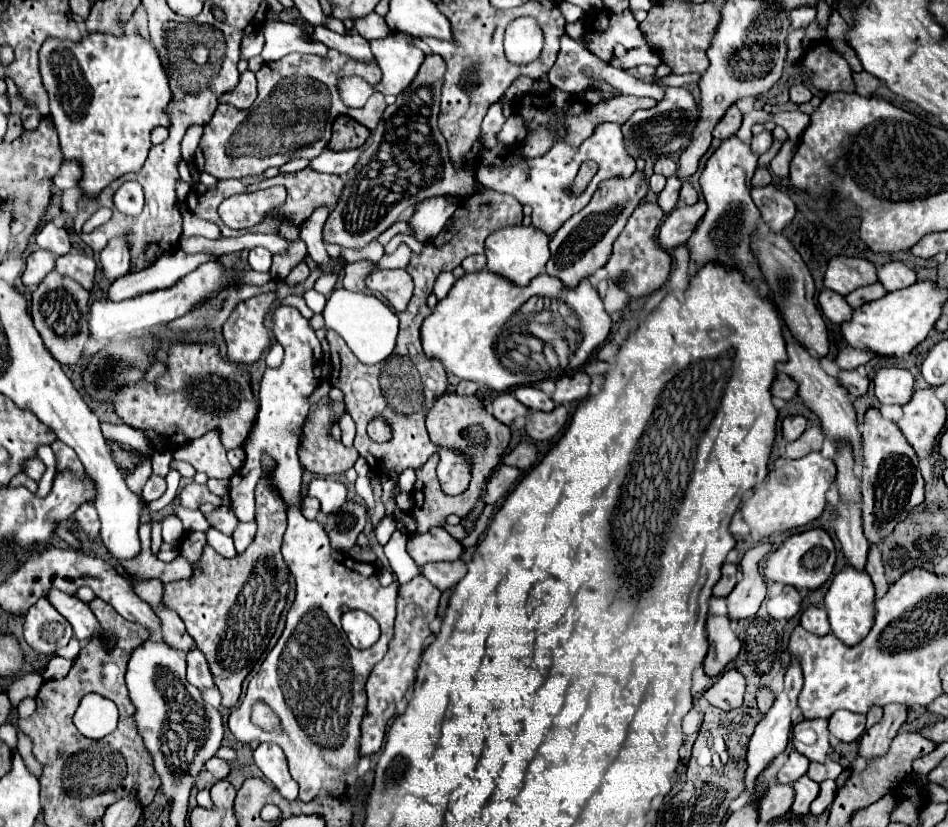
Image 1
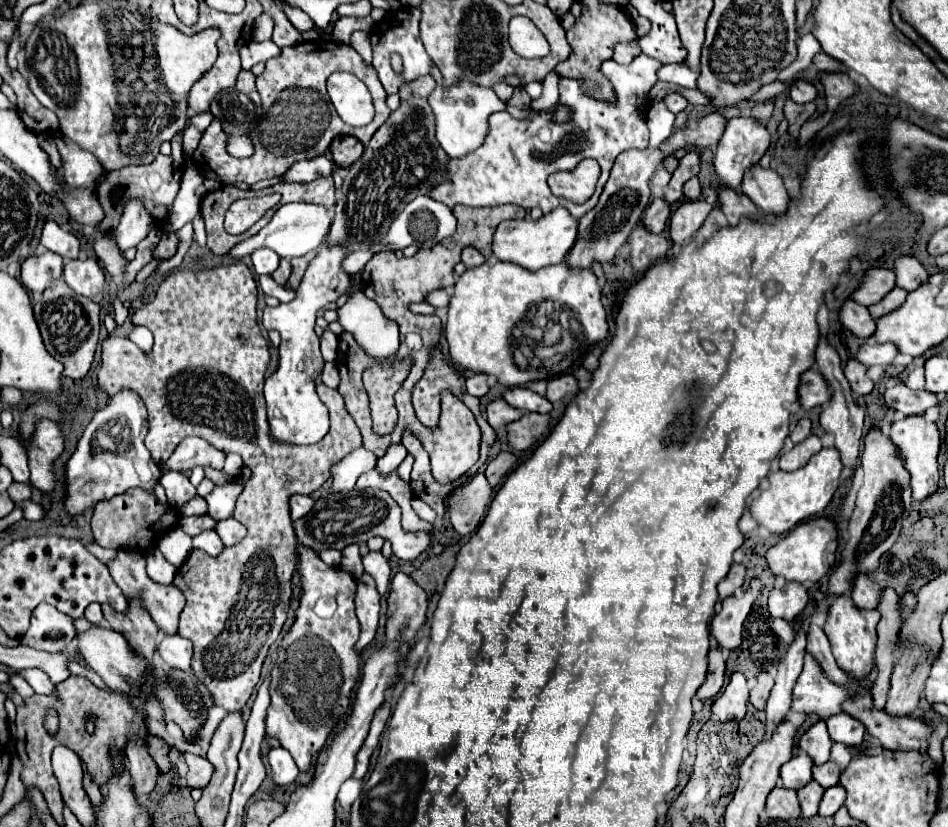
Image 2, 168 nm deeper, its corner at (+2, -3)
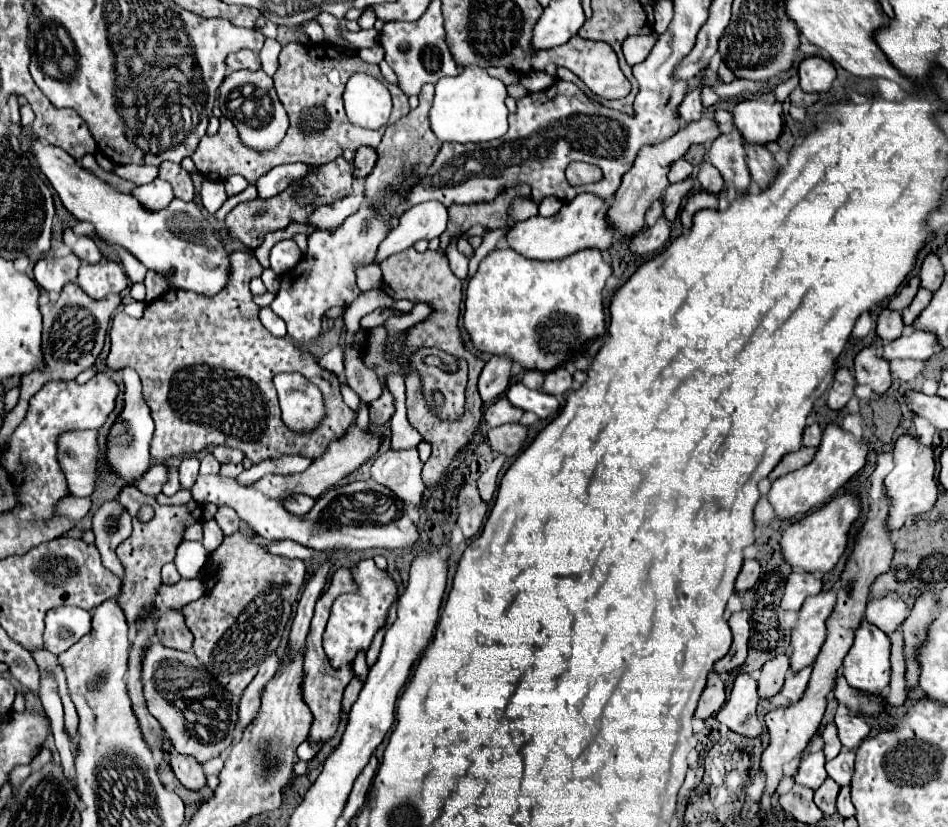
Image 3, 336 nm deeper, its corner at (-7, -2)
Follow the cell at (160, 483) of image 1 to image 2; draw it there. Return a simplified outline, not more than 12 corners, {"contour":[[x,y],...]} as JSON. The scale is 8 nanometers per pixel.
{"contour":[[132,389],[108,399],[66,465],[66,509],[132,487],[160,469],[144,445],[146,407]]}

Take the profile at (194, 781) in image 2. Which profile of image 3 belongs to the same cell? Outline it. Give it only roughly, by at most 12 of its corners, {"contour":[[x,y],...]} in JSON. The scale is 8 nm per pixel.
{"contour":[[173,756],[171,768],[189,790],[205,786],[203,764]]}

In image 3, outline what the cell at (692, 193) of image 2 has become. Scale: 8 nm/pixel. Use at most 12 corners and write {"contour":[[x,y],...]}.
{"contour":[[709,162],[699,166],[697,180],[705,192],[719,194],[723,180]]}

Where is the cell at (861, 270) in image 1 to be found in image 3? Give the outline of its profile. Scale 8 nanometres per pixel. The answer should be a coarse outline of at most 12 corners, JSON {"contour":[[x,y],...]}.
{"contour":[[919,278],[907,284],[889,300],[889,308],[909,306],[919,288]]}

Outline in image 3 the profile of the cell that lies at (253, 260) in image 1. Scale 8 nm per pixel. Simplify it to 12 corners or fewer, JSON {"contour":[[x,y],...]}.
{"contour":[[281,240],[269,254],[271,270],[281,274],[301,262],[295,240]]}

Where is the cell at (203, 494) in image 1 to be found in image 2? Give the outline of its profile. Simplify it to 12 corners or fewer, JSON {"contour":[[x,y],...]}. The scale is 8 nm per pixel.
{"contour":[[164,473],[160,483],[168,503],[180,509],[196,497],[186,473]]}

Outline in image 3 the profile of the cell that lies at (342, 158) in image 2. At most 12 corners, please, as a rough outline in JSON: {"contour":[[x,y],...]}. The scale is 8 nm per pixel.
{"contour":[[375,148],[355,152],[353,174],[365,178],[377,160]]}

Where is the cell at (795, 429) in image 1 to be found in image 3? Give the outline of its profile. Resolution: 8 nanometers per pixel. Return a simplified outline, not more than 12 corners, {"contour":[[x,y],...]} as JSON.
{"contour":[[811,424],[803,432],[803,446],[819,446],[821,428]]}

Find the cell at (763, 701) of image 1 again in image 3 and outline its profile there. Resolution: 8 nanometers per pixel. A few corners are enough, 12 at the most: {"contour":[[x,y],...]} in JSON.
{"contour":[[777,656],[761,670],[759,696],[779,694],[789,658]]}

